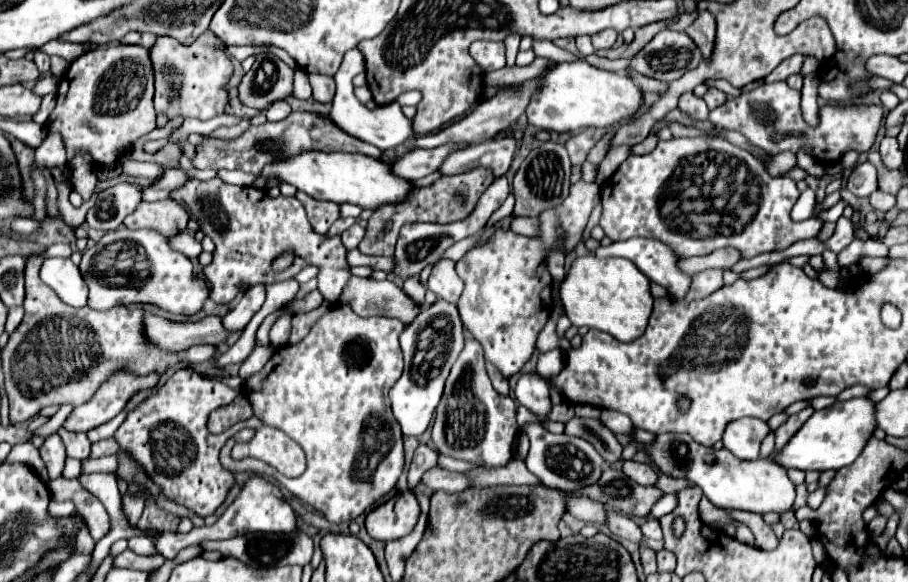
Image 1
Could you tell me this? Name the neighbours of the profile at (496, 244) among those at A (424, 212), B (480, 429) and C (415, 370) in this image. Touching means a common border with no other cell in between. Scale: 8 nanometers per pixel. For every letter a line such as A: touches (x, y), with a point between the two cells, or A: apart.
A: apart
B: touches (481, 345)
C: touches (459, 316)

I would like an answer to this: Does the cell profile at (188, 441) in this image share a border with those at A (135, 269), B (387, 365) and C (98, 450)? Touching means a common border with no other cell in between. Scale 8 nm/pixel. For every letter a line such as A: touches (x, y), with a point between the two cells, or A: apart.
A: apart
B: touches (221, 449)
C: touches (116, 442)

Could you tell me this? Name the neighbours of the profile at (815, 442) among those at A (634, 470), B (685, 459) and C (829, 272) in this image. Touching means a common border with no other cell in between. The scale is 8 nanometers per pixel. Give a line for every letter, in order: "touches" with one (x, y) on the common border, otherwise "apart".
A: apart
B: touches (778, 463)
C: apart

